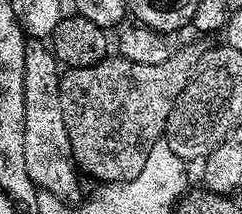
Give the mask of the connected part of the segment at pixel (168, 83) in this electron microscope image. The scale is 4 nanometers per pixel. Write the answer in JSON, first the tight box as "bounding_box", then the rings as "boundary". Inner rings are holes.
{"bounding_box":[60,45,201,183],"boundary":[[[184,45],[177,53],[169,52],[166,63],[134,63],[119,55],[109,55],[90,67],[67,70],[60,78],[60,98],[75,168],[81,174],[89,173],[96,183],[134,179],[146,167],[146,159],[157,141],[163,138],[170,111],[178,95],[182,95],[182,87],[186,87],[201,52],[201,46]]]}

